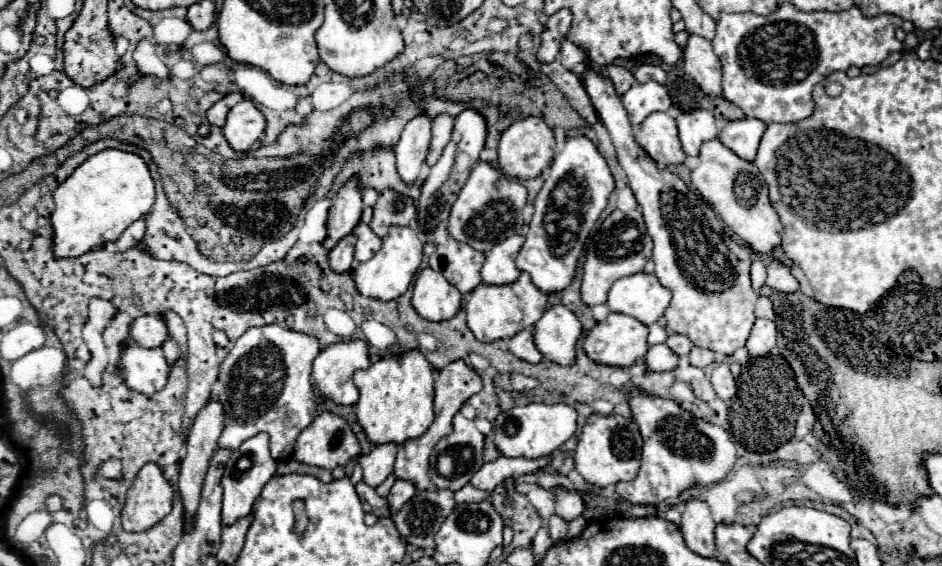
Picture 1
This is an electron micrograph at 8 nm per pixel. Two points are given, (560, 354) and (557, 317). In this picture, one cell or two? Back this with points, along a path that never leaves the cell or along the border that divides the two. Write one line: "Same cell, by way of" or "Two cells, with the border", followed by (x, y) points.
Same cell, by way of (565, 336)

